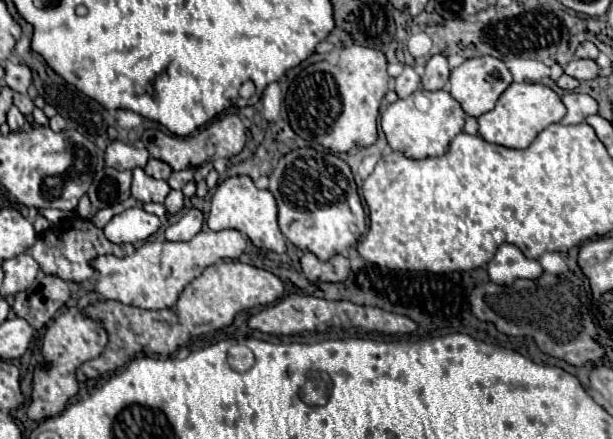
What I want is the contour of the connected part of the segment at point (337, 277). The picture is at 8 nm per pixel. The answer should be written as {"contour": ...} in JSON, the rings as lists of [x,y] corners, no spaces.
{"contour":[[[303,253],[301,267],[309,281],[341,283],[349,275],[349,259],[345,257],[333,257],[331,261],[319,261],[313,253]]]}

